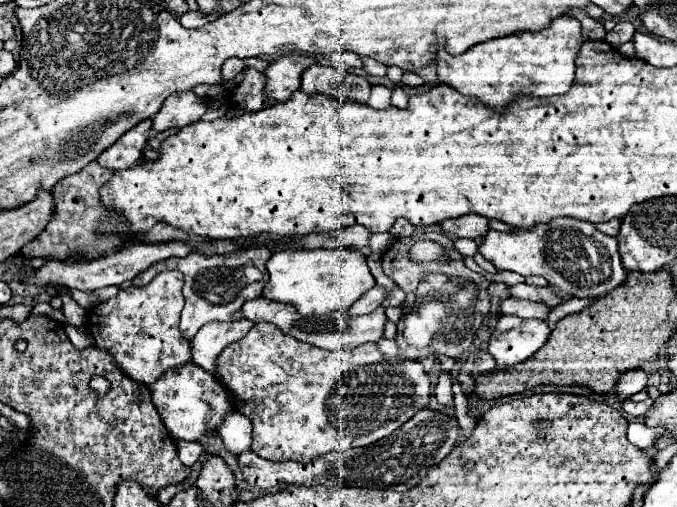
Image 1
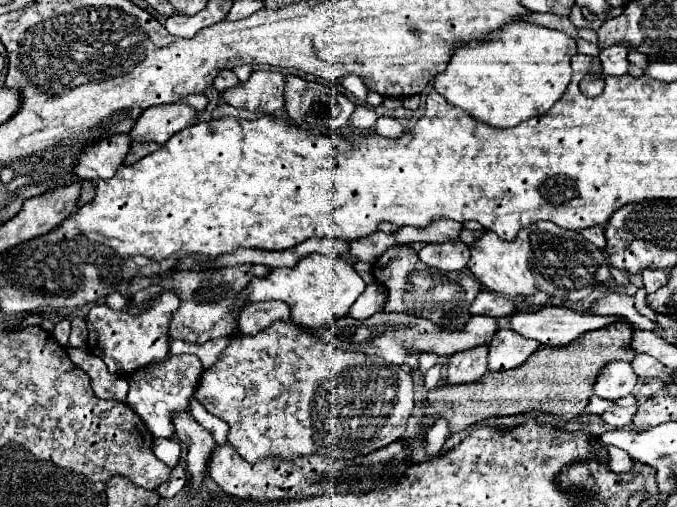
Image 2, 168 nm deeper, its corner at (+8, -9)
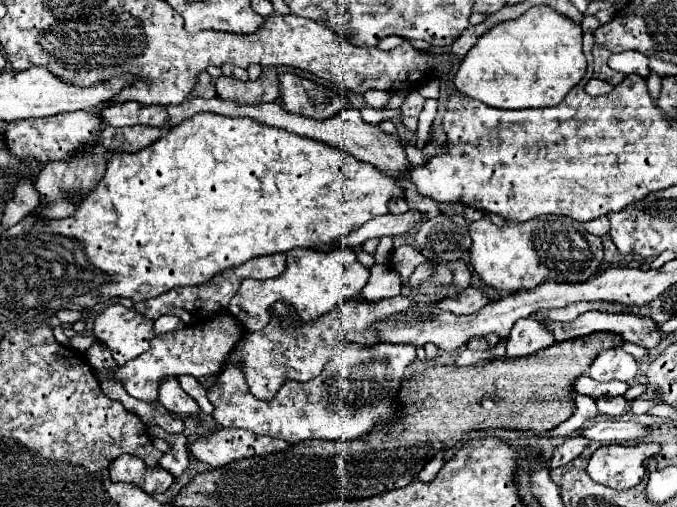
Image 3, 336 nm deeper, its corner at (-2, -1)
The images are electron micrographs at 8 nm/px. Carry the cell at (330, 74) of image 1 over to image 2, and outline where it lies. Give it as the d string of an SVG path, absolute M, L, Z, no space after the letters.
M285 76L285 110L287 116L307 132L331 132L349 124L353 102L343 94L333 94L329 86L303 80L299 76Z

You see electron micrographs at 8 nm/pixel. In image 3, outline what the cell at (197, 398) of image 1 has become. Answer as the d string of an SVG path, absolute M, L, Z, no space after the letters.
M219 314L211 322L187 326L181 332L175 334L163 334L151 340L151 348L141 354L135 360L129 360L125 366L119 366L115 372L115 378L123 382L125 390L143 402L155 404L159 398L159 384L163 378L179 378L179 376L195 376L195 378L207 378L213 374L219 374L225 366L227 354L235 344L243 338L243 326L231 316L231 314Z

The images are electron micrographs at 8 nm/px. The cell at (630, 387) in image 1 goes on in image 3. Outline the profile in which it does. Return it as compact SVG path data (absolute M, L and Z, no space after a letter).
M611 348L601 352L589 368L589 376L599 382L621 380L621 382L635 382L639 376L639 366L631 354L623 348Z

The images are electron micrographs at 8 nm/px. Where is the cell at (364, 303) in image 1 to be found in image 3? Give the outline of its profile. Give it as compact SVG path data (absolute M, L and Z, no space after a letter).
M375 264L371 268L371 276L367 286L363 288L361 296L363 300L383 300L383 298L393 298L401 290L401 278L399 274L387 266L387 264Z

